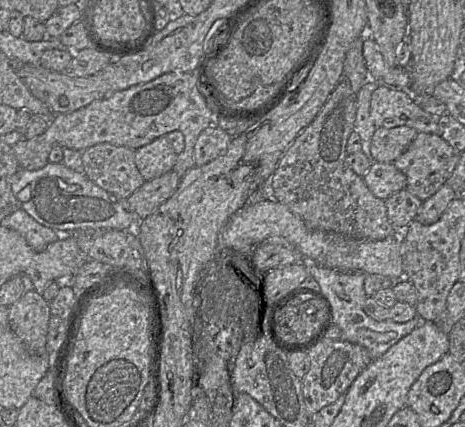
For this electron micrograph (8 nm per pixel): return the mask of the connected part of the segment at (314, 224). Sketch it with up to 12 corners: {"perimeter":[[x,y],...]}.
{"perimeter":[[342,77],[267,184],[310,229],[397,232],[346,161],[357,96]]}

